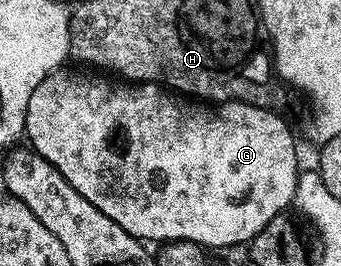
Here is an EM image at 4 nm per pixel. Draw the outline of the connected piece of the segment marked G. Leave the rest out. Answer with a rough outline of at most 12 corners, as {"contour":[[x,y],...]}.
{"contour":[[60,68],[25,138],[148,243],[295,201],[287,122]]}

